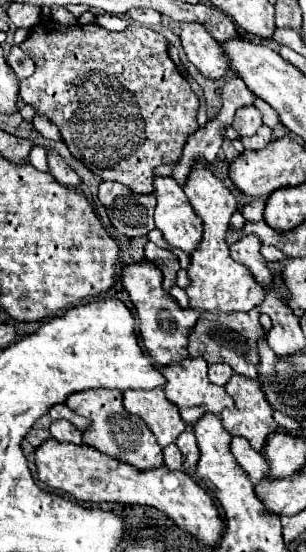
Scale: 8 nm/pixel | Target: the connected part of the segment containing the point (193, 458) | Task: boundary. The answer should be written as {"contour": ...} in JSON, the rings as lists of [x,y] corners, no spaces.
{"contour":[[[184,430],[184,432],[178,436],[176,446],[180,448],[180,452],[182,452],[182,456],[184,456],[184,468],[194,468],[196,462],[198,462],[198,456],[200,456],[194,434],[192,434],[190,430]]]}

